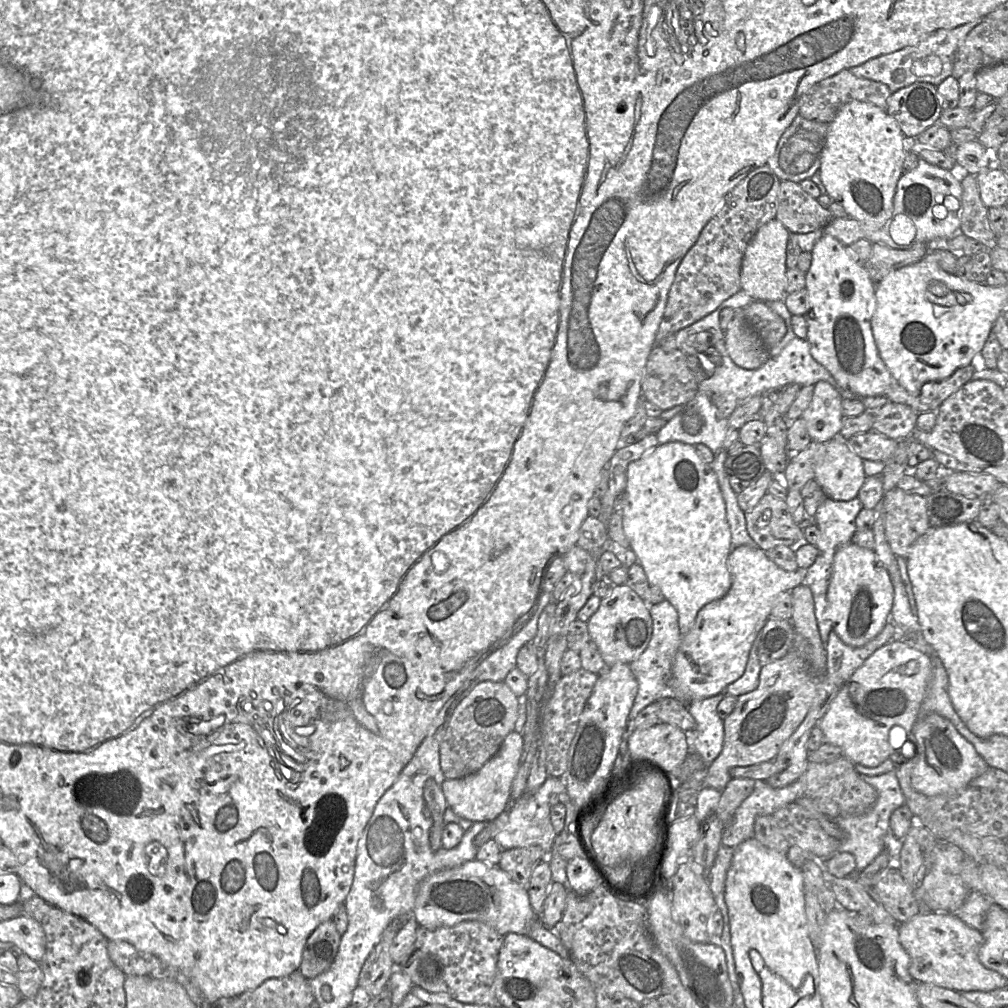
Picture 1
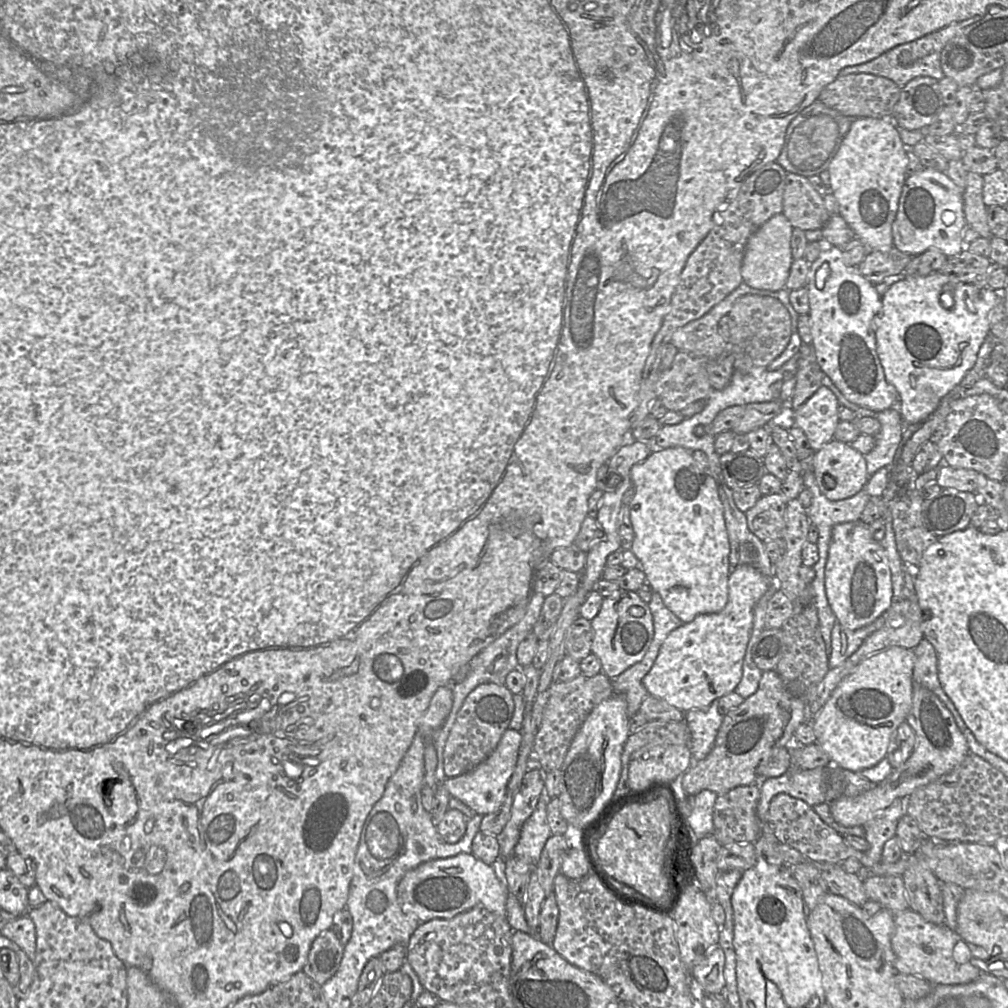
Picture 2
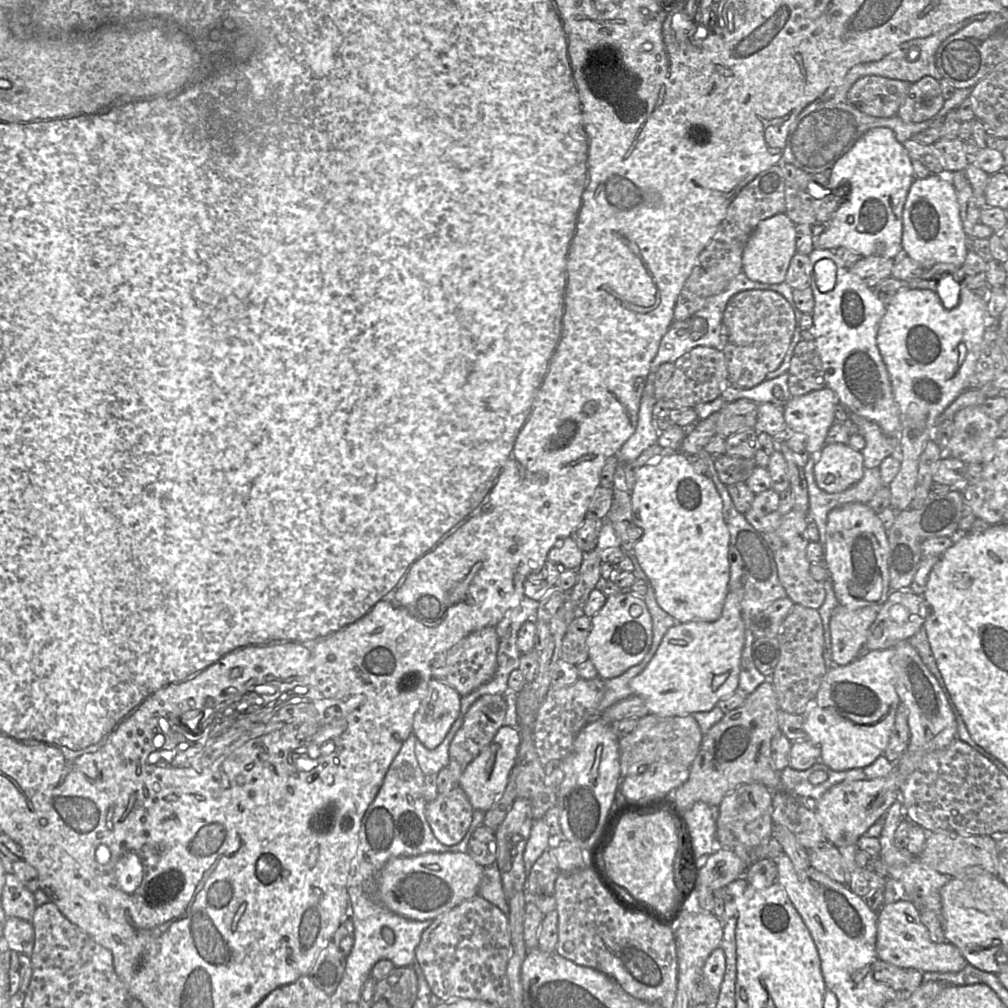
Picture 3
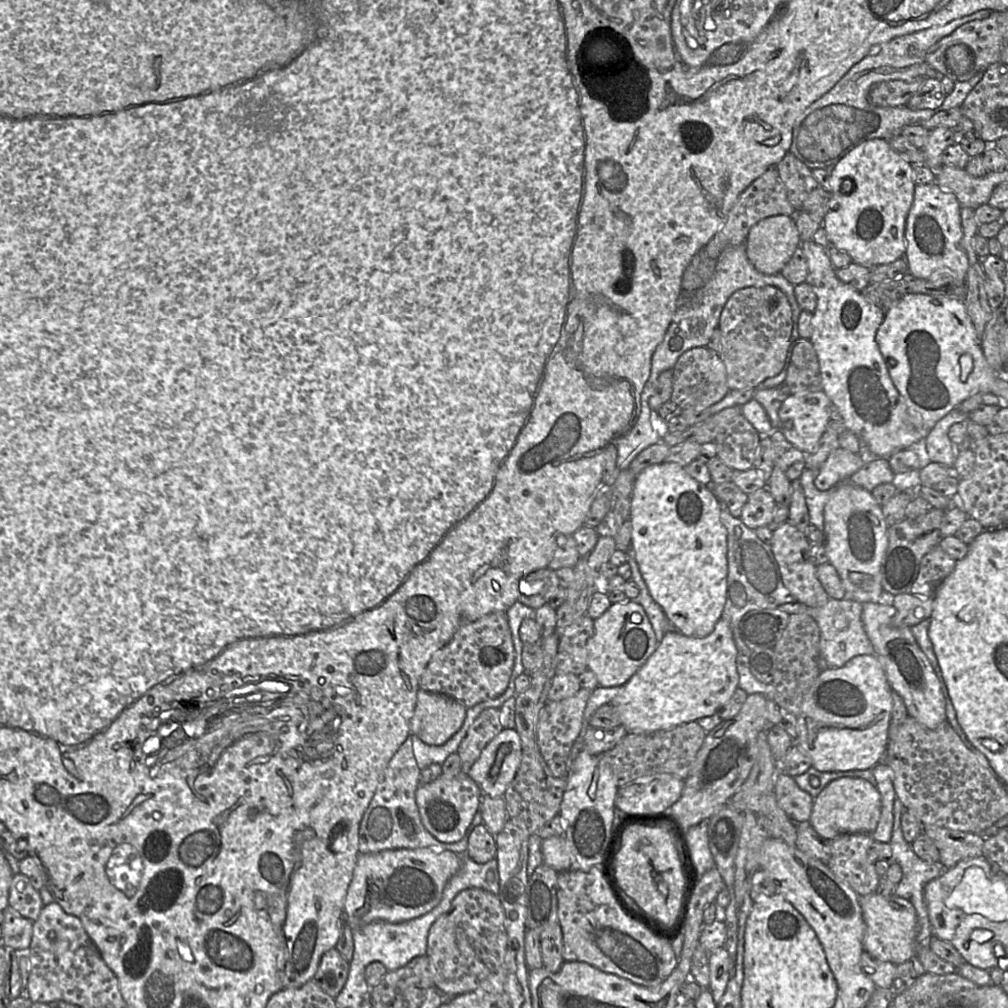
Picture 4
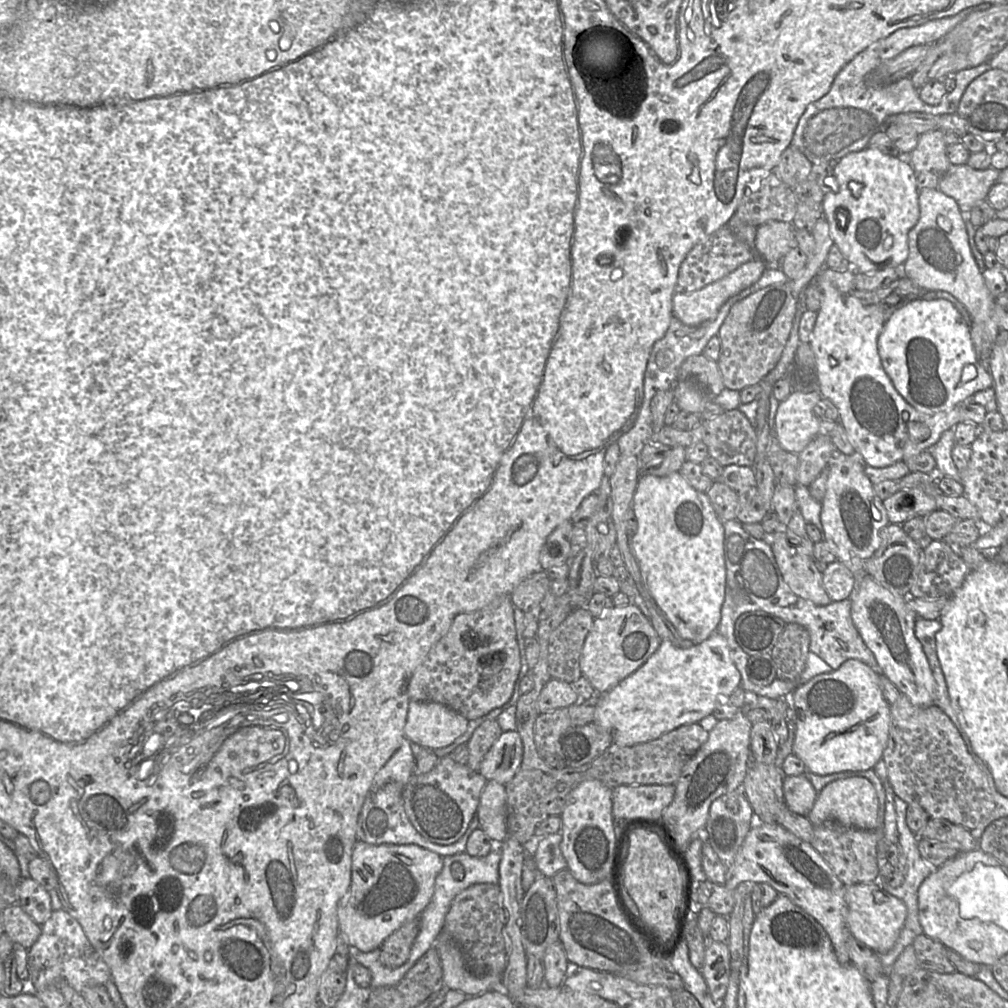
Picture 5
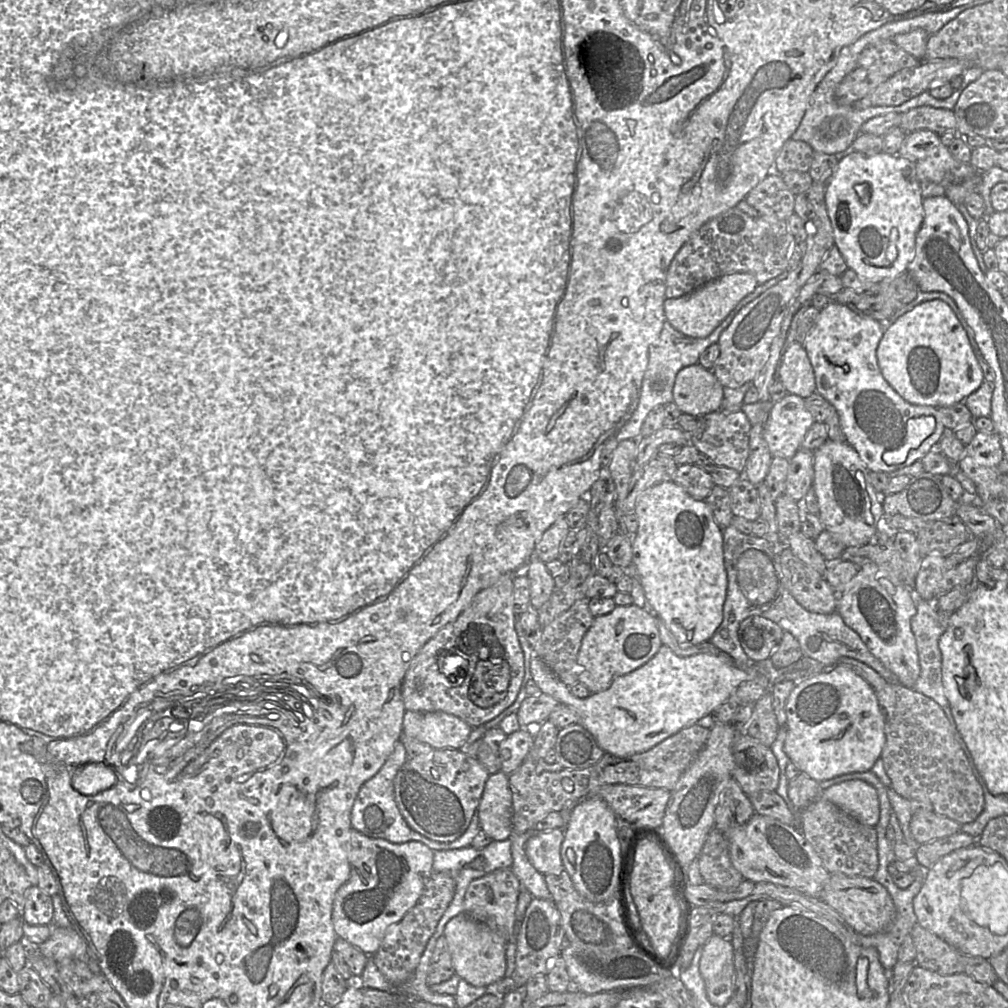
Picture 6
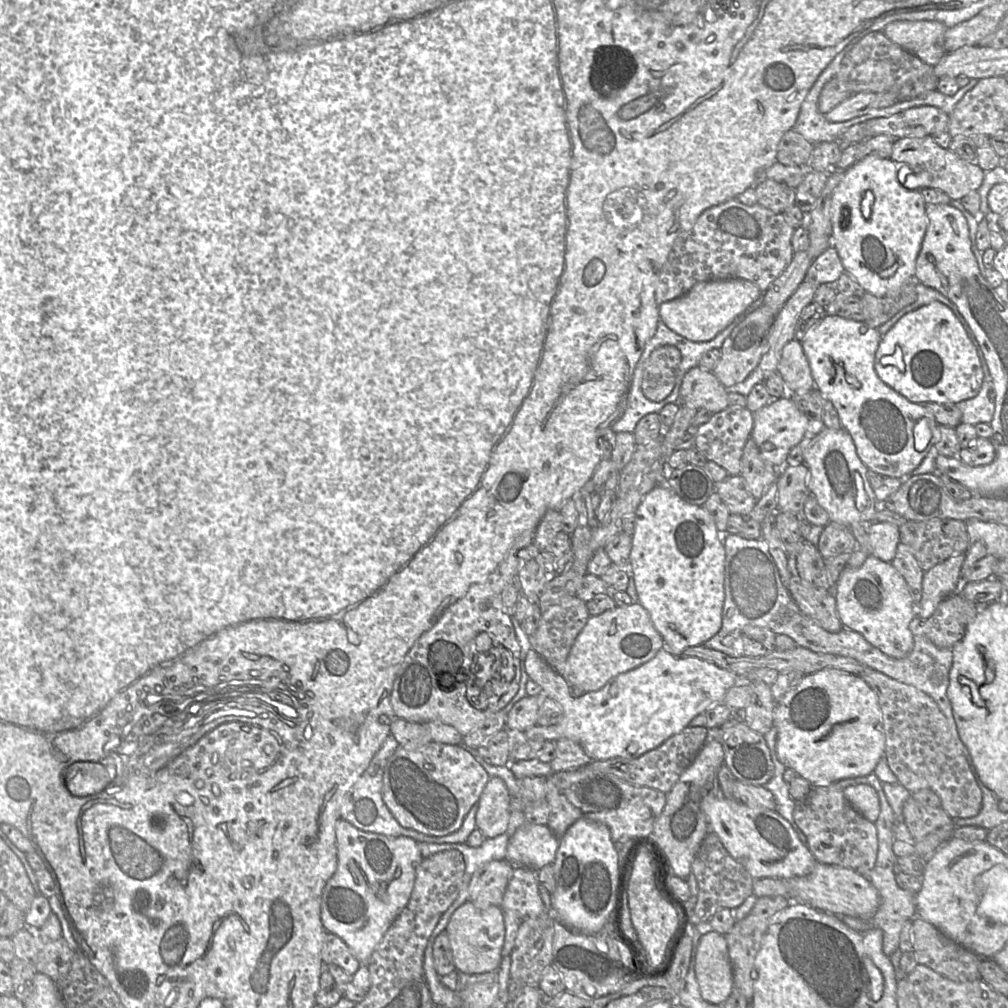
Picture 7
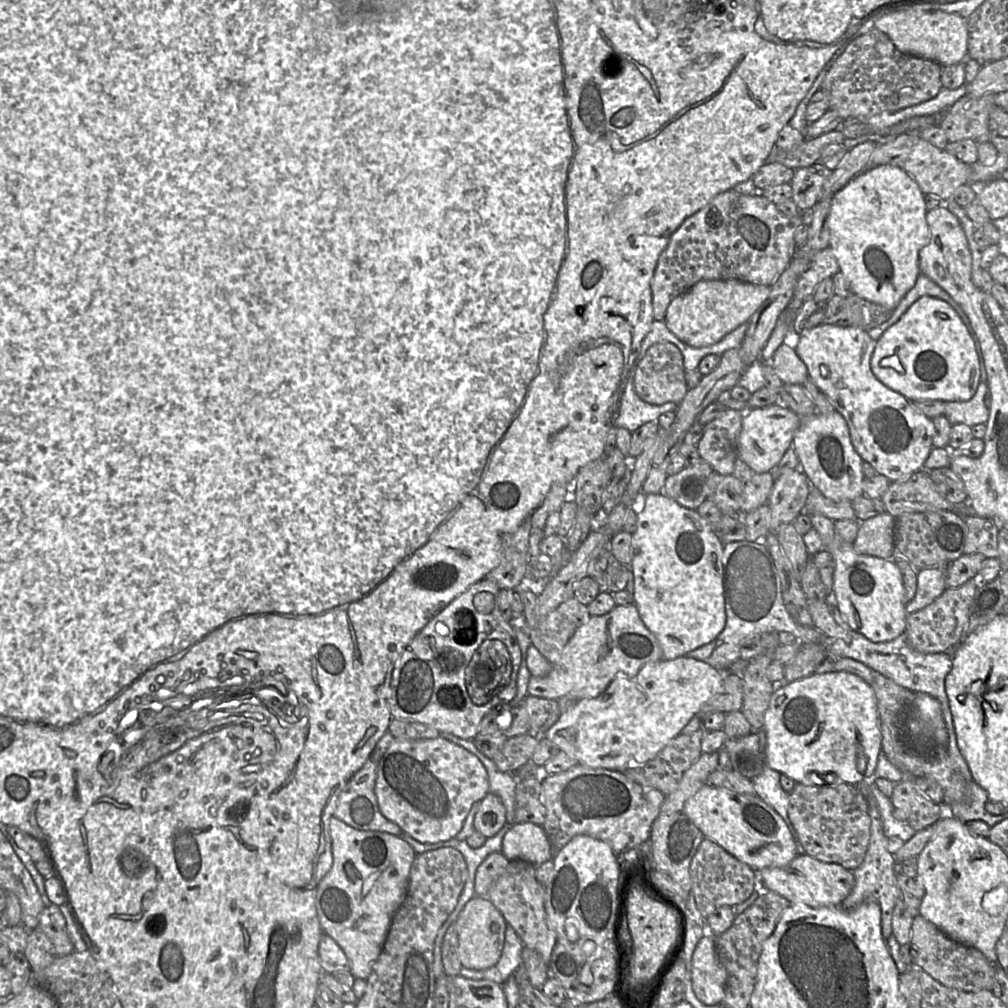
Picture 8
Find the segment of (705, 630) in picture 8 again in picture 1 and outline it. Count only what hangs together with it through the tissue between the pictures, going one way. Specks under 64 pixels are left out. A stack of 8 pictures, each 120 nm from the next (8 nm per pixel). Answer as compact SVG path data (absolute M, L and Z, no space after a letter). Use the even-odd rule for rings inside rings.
M669 442L658 444L649 453L629 464L627 469L627 482L624 492L626 503L622 511L624 531L629 539L630 547L637 556L637 562L643 567L650 585L657 586L678 612L679 629L682 636L693 628L698 612L708 603L724 597L731 585L732 577L727 567L728 556L731 552L731 531L726 519L725 501L720 491L715 472L709 464L704 463L694 446Z

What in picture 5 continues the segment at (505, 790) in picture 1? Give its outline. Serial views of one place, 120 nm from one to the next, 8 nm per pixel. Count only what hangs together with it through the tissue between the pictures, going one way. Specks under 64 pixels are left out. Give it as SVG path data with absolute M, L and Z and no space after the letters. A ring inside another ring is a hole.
M505 731L485 755L479 772L487 780L503 785L516 775L523 759L523 742L518 731Z

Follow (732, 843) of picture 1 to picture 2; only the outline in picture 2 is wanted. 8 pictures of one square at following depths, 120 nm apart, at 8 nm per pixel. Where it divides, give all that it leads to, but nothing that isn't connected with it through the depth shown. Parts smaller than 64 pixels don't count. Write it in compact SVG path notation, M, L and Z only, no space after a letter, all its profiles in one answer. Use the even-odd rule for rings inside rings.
M791 766L779 777L761 779L759 782L760 798L756 814L761 824L767 824L771 800L780 793L803 800L809 806L828 802L835 797L828 785L828 768L801 769Z

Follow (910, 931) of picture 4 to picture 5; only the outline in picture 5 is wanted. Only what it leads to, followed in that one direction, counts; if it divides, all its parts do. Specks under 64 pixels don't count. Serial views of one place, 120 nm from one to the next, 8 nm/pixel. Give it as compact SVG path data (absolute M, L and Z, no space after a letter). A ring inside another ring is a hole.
M876 883L846 885L844 895L847 905L846 924L849 932L878 955L892 949L907 916L905 904Z

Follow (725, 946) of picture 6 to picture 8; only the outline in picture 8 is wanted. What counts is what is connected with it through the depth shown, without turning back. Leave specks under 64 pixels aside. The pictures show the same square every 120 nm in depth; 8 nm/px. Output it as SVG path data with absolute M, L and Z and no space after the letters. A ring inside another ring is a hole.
M705 935L698 942L691 961L692 988L705 1005L722 1005L727 972L720 963L714 935Z

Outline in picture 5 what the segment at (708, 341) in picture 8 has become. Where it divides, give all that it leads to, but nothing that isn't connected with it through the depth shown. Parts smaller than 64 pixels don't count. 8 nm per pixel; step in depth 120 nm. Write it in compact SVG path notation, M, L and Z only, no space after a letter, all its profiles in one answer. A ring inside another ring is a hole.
M760 257L745 262L731 273L699 290L693 292L675 292L672 299L673 316L689 326L697 326L716 317L721 306L732 296L753 285L759 280L766 268Z

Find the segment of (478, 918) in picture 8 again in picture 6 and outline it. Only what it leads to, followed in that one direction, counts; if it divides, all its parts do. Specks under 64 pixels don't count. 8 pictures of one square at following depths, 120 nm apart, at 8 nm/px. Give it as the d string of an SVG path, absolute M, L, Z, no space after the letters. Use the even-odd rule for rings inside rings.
M462 912L446 924L443 935L448 944L455 974L461 979L476 987L487 987L505 977L506 943L486 924Z

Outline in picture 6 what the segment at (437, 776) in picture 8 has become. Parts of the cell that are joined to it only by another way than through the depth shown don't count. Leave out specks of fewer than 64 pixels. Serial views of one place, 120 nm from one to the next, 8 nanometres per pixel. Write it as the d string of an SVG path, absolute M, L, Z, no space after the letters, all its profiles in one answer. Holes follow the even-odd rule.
M434 749L425 755L408 759L394 779L397 807L407 824L421 835L436 842L450 843L460 838L478 810L490 773L477 757L466 755L460 749Z

